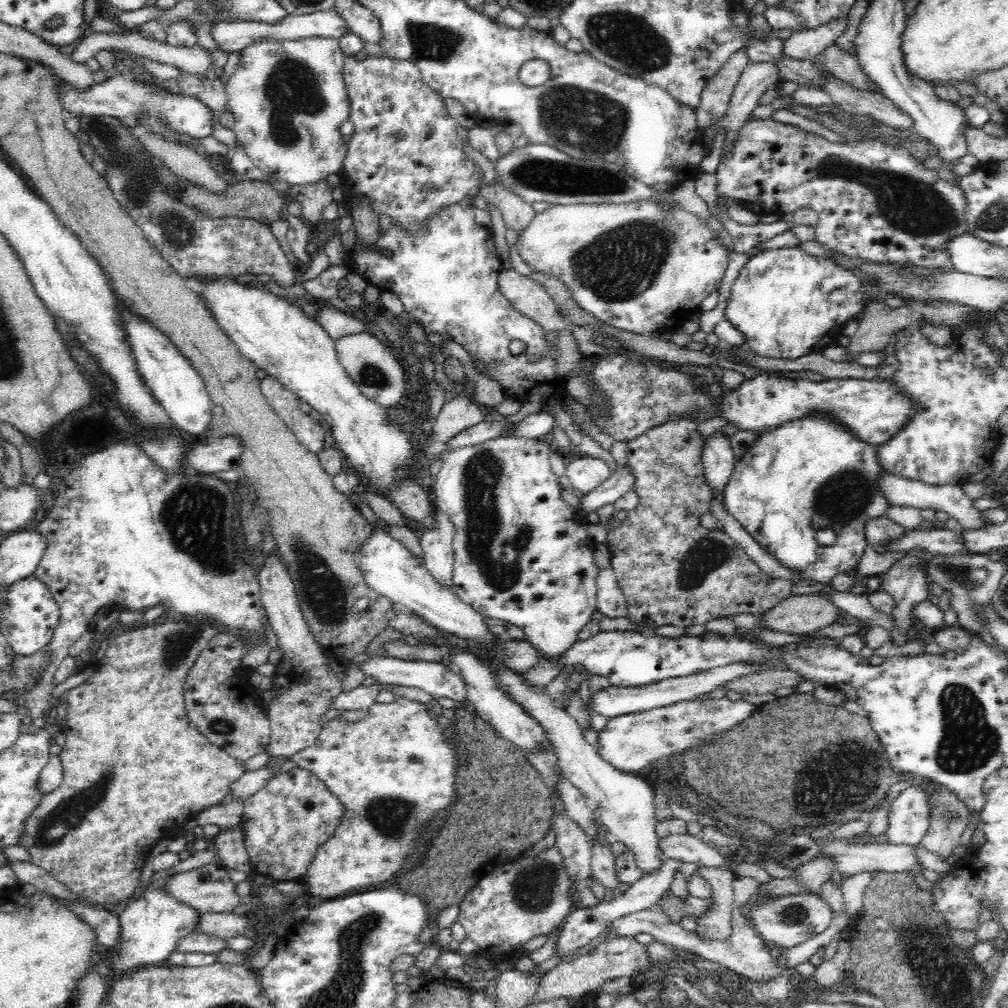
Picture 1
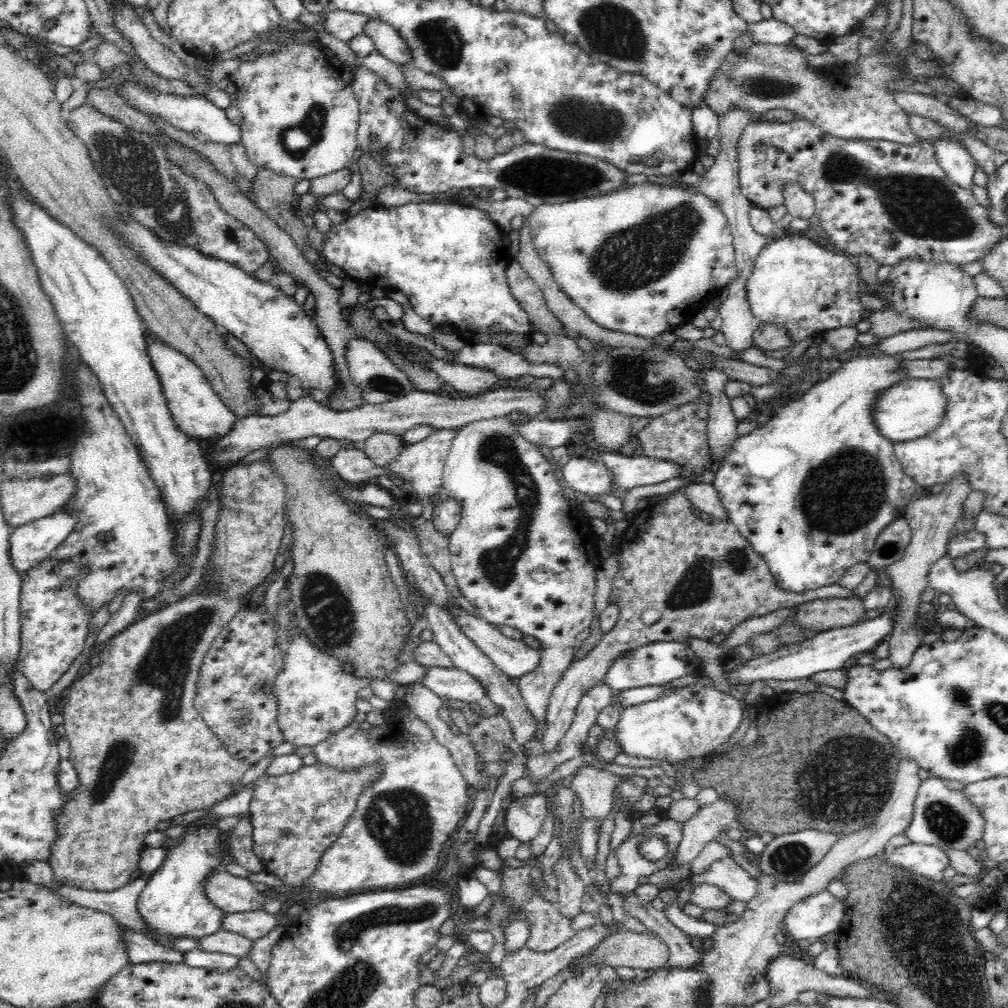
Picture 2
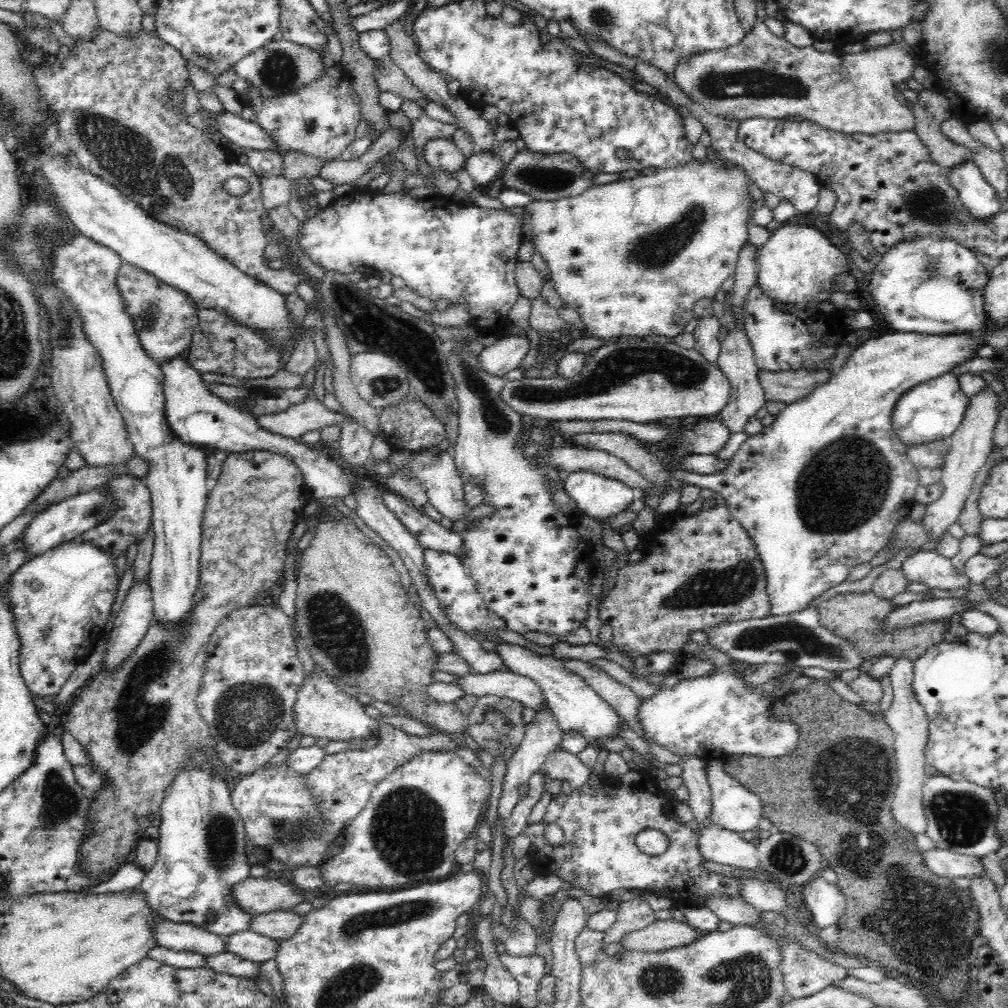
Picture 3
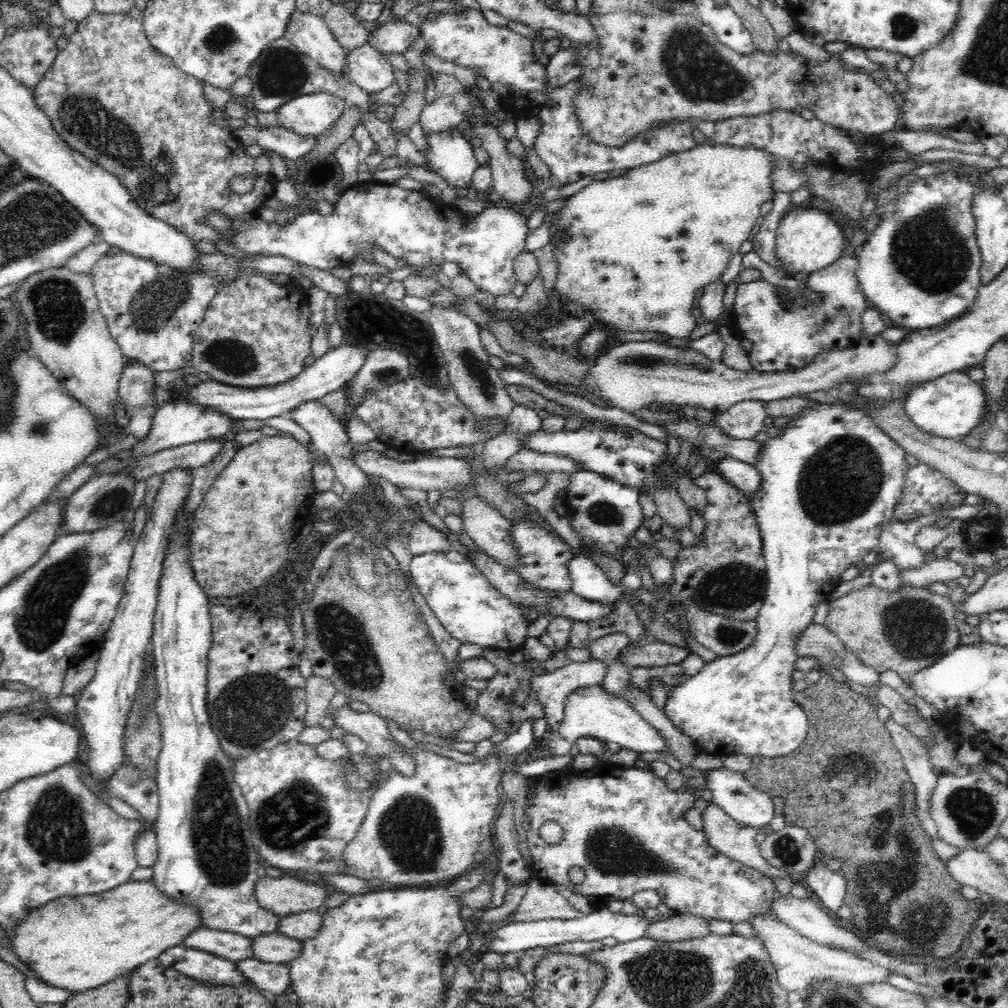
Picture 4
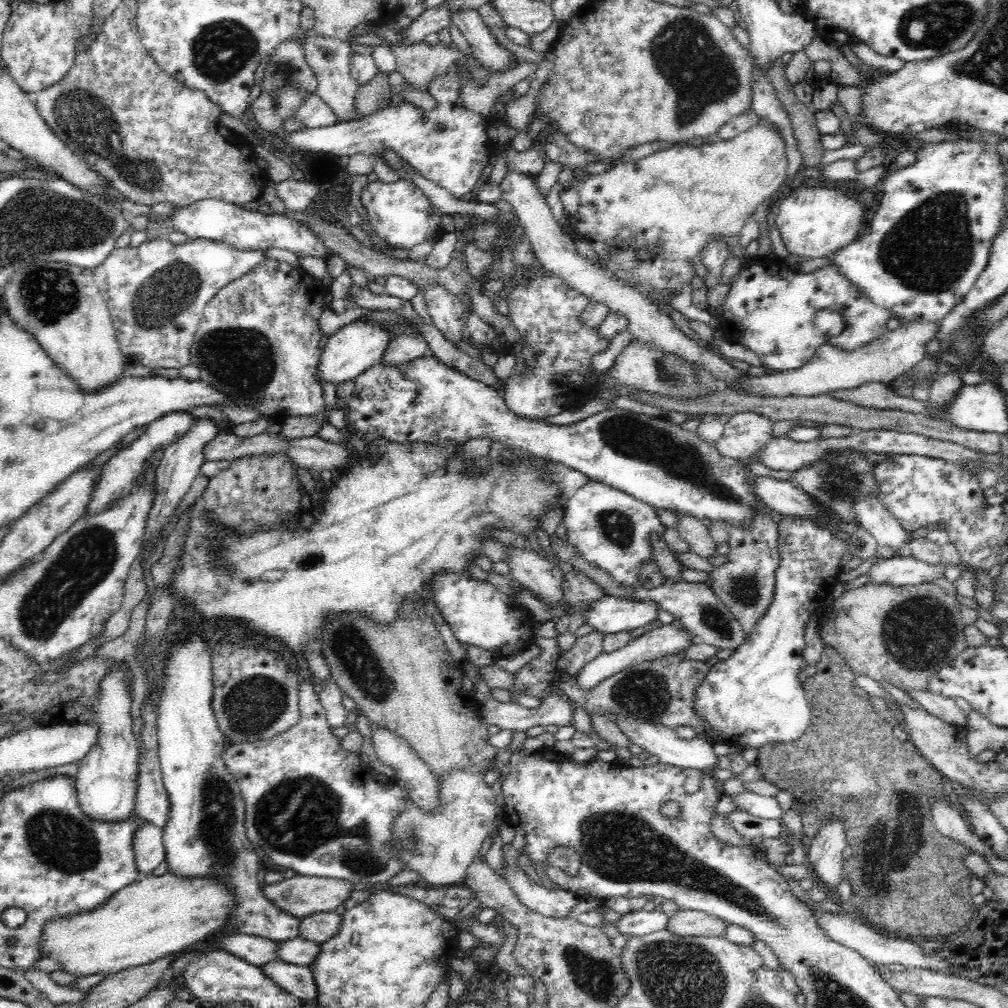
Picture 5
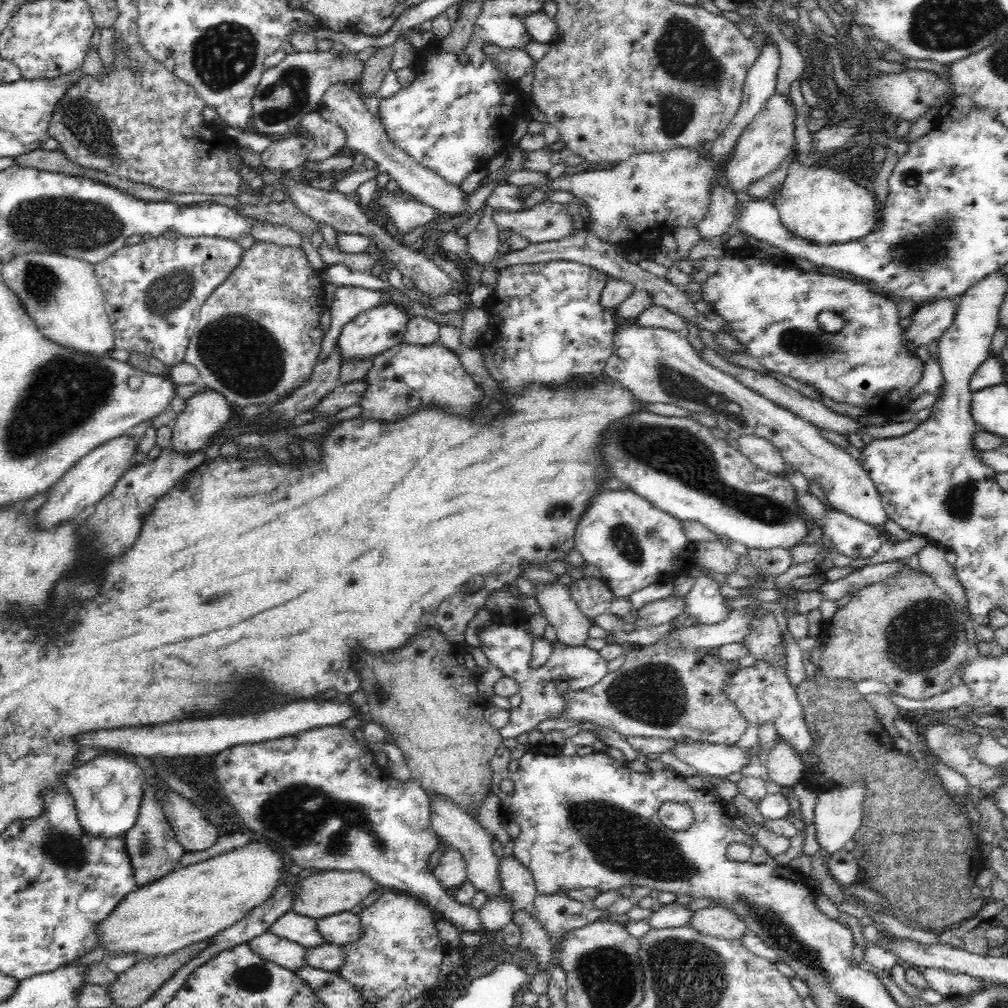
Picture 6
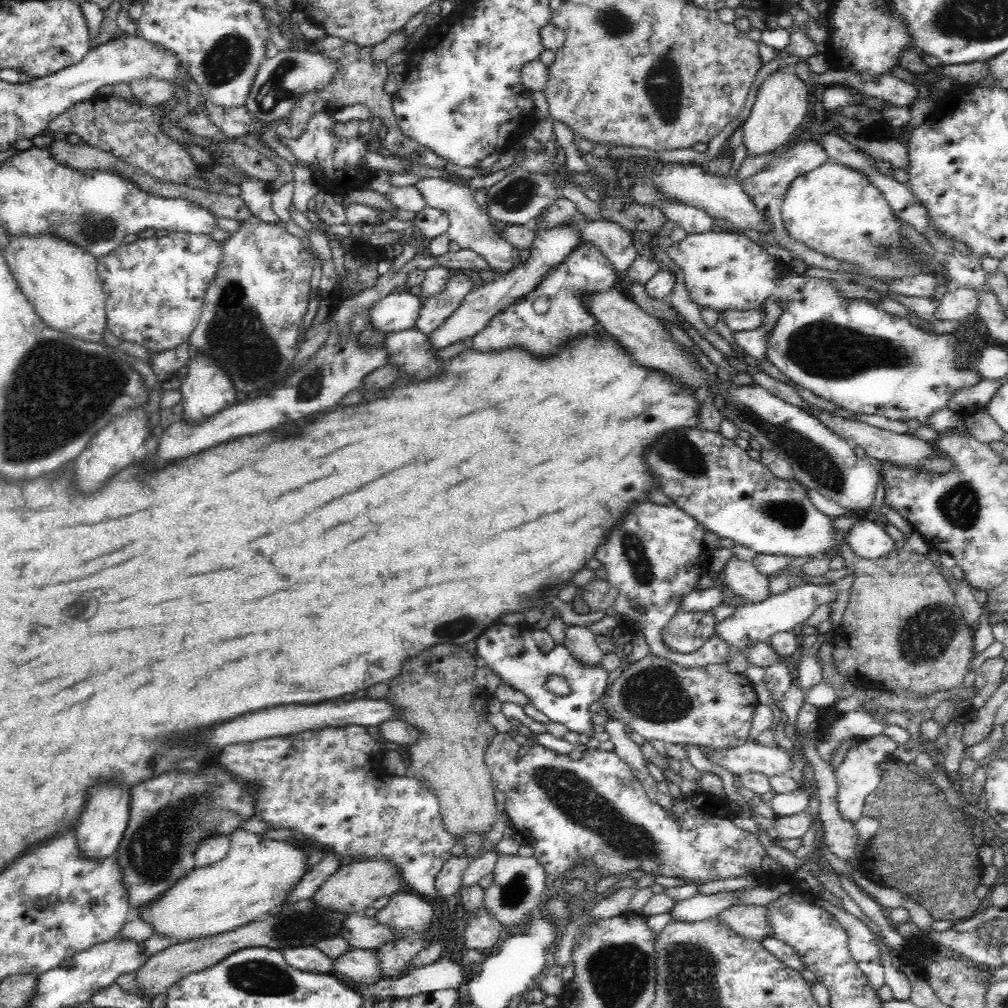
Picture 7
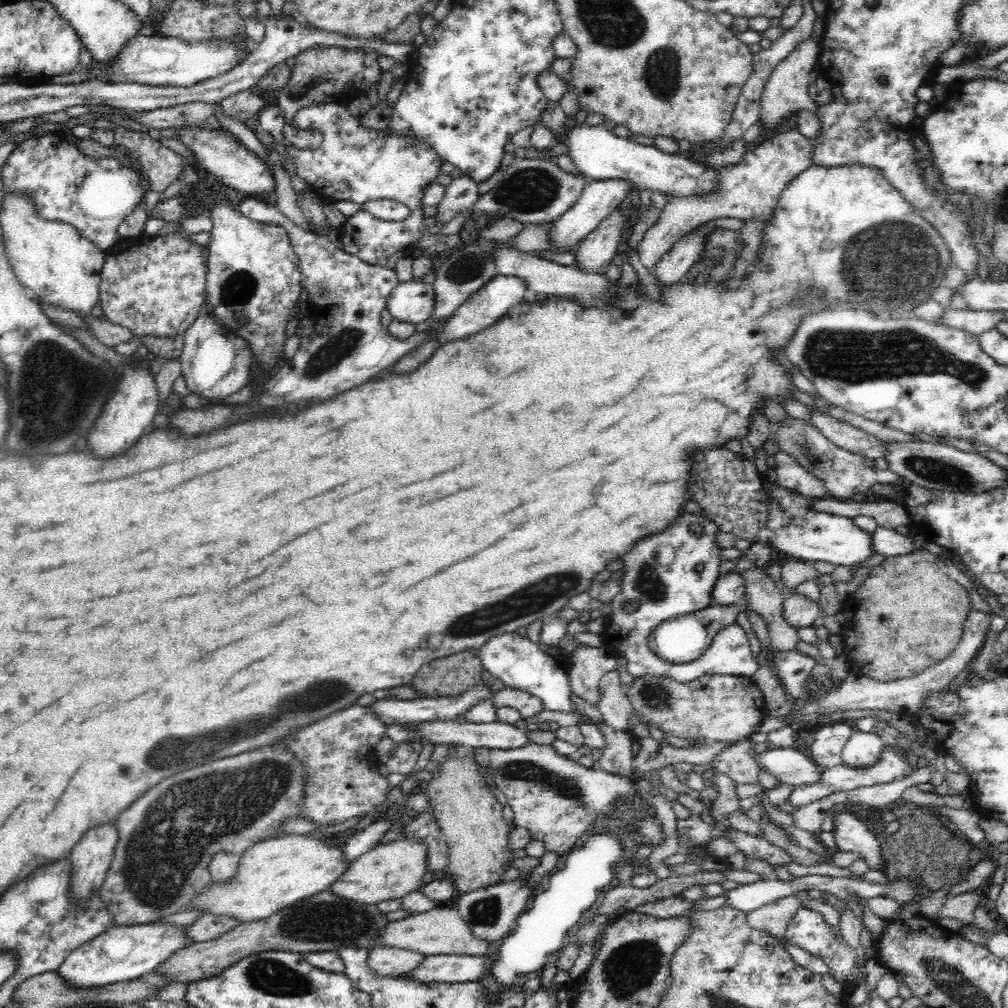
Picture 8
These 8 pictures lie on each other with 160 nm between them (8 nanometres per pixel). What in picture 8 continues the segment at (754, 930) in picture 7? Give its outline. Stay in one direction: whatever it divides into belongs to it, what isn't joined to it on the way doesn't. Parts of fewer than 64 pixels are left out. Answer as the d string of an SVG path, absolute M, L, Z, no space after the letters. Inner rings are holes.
M792 895L786 896L746 913L746 923L753 930L766 932L769 936L782 940L785 938L790 920L800 908L800 898Z

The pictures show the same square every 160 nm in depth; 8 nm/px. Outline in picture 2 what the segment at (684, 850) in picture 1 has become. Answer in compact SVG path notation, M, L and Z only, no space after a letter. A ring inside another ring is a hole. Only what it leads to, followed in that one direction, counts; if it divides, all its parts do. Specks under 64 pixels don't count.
M720 858L710 864L707 872L703 875L690 877L693 888L702 884L716 886L725 892L725 896L742 902L749 902L758 889L756 880L751 880L749 875L730 858Z

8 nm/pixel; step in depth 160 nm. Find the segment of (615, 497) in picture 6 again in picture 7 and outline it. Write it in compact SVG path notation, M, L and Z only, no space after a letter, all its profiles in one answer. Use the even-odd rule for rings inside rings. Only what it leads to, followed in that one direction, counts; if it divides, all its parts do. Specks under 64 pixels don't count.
M642 501L638 502L638 510L636 504L632 506L632 512L610 530L594 552L594 558L606 570L606 581L617 588L614 610L639 622L636 630L644 634L652 654L686 668L726 665L729 661L728 645L724 642L704 644L686 655L674 652L662 640L662 629L676 614L680 596L690 592L698 576L707 572L708 550L702 544L704 534L704 528L676 505Z

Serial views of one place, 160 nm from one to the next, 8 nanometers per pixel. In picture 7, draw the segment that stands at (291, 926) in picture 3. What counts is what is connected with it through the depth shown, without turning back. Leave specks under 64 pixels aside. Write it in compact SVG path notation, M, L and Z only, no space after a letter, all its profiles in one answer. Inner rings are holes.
M348 913L345 920L340 924L341 932L338 936L344 938L344 941L351 947L356 949L363 949L372 951L379 948L382 944L392 941L395 936L393 932L384 924L378 923L375 918L368 918L363 913Z

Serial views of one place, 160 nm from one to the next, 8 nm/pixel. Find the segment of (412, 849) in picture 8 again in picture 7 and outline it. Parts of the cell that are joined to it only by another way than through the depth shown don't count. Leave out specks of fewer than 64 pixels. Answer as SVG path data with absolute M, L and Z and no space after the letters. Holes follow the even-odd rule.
M368 859L367 861L355 861L349 865L342 865L334 874L313 892L311 900L317 908L324 908L329 912L341 914L362 913L367 907L383 896L392 896L400 890L402 882L400 873L394 863L386 859Z

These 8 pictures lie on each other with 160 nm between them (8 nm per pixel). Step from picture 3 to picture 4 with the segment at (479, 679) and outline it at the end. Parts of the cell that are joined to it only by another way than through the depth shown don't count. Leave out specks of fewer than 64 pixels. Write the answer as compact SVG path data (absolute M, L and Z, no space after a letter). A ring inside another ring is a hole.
M593 658L590 662L569 661L564 667L558 668L558 670L542 674L534 673L532 678L528 680L530 691L536 695L538 702L542 705L542 718L546 721L549 733L547 738L548 756L566 756L570 754L568 742L559 733L560 723L564 718L564 700L566 700L566 694L572 692L574 688L580 688L580 686L601 685L604 674L606 674L605 665Z

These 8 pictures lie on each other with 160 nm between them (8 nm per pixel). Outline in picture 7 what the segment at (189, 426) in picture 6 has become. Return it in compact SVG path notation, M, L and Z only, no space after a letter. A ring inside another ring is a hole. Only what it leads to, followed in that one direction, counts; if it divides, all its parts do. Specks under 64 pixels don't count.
M196 355L191 357L187 367L188 374L181 380L180 402L184 407L180 416L182 420L189 424L200 424L236 404L236 390L232 386L232 381L228 379L226 371L220 370L220 365L216 361L204 355Z

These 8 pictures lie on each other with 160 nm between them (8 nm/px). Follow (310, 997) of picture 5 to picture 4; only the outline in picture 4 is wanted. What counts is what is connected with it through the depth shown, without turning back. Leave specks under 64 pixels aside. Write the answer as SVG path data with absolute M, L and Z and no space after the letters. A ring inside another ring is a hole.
M254 957L232 963L240 971L240 975L269 996L284 994L286 990L292 992L288 967L285 964L262 962Z

